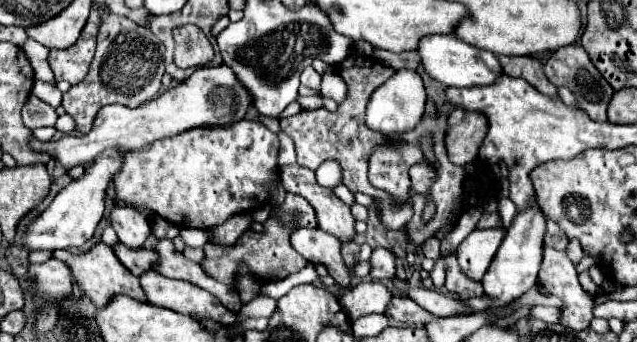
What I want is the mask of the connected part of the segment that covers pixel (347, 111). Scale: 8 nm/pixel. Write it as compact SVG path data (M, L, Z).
M349 56L341 68L339 68L339 76L345 80L347 84L347 98L337 106L335 112L329 112L325 108L317 108L316 110L301 110L299 114L291 116L291 118L281 118L281 130L287 132L297 148L297 162L303 168L309 170L317 170L321 162L325 160L337 160L341 164L341 172L343 172L343 184L355 194L355 192L363 192L371 198L375 198L377 202L377 212L383 224L393 224L391 230L399 230L405 226L405 222L413 216L413 210L407 206L395 208L391 204L391 200L387 198L387 192L377 190L369 184L367 180L367 162L369 156L373 152L373 148L381 142L381 134L379 132L371 132L365 126L365 106L369 96L373 94L373 90L377 90L385 80L389 80L393 76L393 68L383 66L379 62L375 62L373 58L367 56Z

